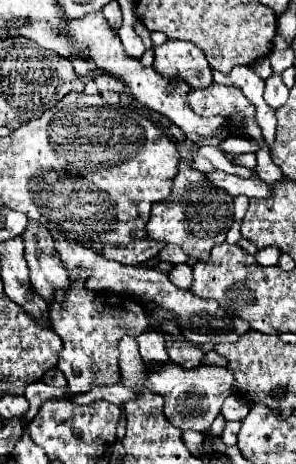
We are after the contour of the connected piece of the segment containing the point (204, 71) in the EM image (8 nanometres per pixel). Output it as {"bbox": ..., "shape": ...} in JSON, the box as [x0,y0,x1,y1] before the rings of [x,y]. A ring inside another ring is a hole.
{"bbox":[153,40,213,88],"shape":[[[167,40],[161,46],[153,46],[153,52],[153,68],[161,76],[181,76],[193,88],[205,88],[213,82],[207,58],[203,50],[195,48],[195,44],[183,40]]]}

